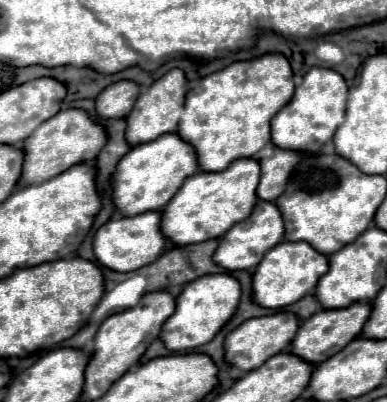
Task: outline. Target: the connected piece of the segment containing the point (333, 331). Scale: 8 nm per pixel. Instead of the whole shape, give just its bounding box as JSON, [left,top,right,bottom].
[291,303,371,365]

